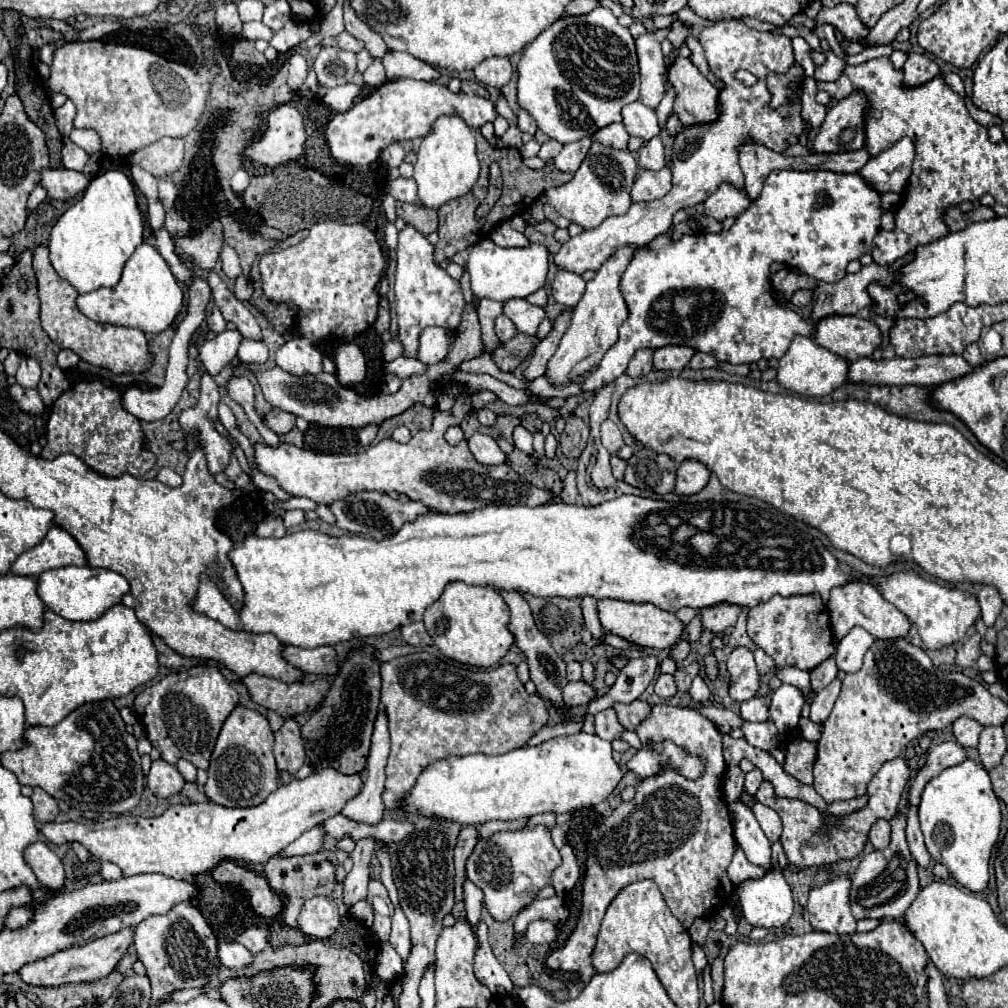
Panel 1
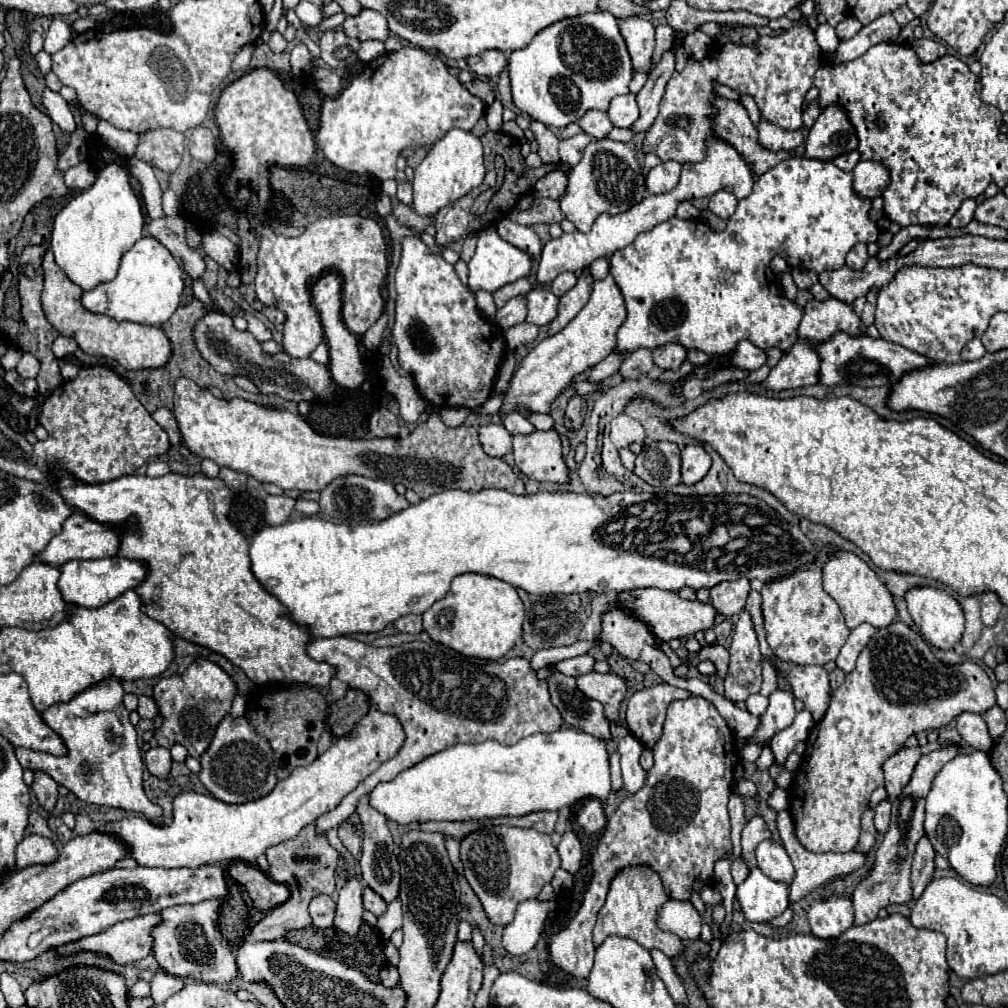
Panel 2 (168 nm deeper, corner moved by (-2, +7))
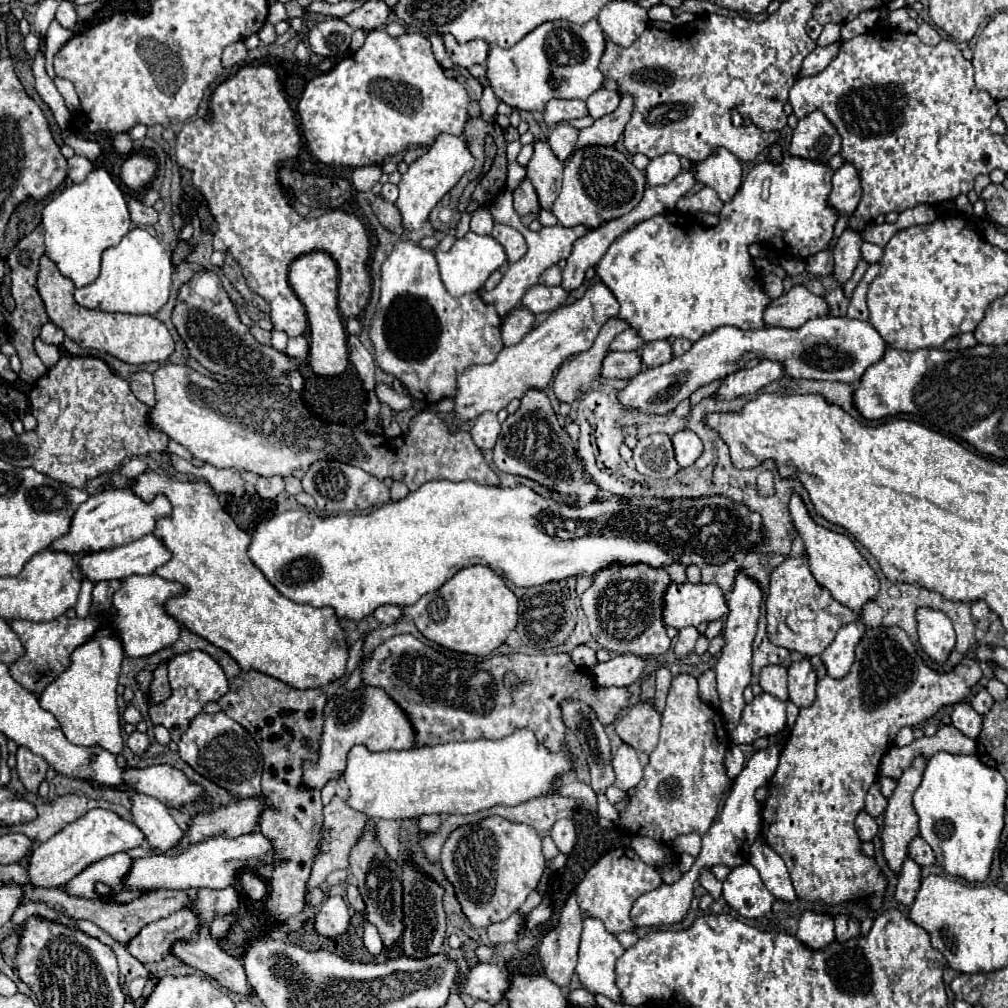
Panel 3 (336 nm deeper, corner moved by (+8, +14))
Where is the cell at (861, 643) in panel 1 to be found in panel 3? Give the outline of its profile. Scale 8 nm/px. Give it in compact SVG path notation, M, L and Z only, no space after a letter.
M856 620L846 626L842 626L834 638L834 642L824 650L822 660L828 670L828 676L832 678L842 678L848 674L852 662L854 662L854 648L858 640L864 634L864 622Z

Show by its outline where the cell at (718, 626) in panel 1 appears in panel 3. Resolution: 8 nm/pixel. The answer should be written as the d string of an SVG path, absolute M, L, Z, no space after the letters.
M734 560L726 562L724 566L702 566L702 582L718 584L724 594L732 592L736 574L738 574L738 564Z

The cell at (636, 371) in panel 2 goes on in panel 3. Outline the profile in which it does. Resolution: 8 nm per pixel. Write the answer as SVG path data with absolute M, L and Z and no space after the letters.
M636 350L632 352L610 352L604 358L600 374L604 378L632 378L642 370L640 354Z

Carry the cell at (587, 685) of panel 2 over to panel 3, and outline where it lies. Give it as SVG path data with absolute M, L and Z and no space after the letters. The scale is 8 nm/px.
M620 654L604 664L596 664L590 668L594 674L594 682L598 686L630 686L636 682L644 670L644 660L634 654Z

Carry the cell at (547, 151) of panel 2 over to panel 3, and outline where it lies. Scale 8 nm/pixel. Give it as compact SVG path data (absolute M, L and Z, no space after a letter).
M542 140L534 142L534 154L526 170L528 170L528 180L532 182L532 186L540 196L540 206L550 208L560 194L564 164L552 154L548 142Z

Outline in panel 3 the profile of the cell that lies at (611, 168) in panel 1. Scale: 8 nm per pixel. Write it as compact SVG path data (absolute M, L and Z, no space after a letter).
M584 146L574 150L570 160L564 164L564 184L552 212L562 226L570 228L584 224L596 228L602 222L628 214L640 202L644 188L644 172L640 172L614 146Z

